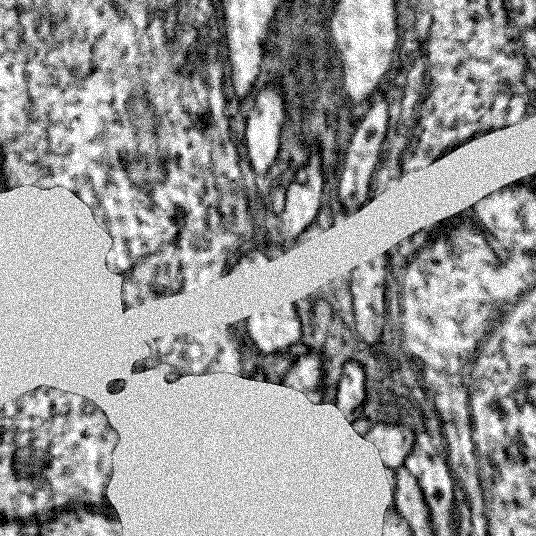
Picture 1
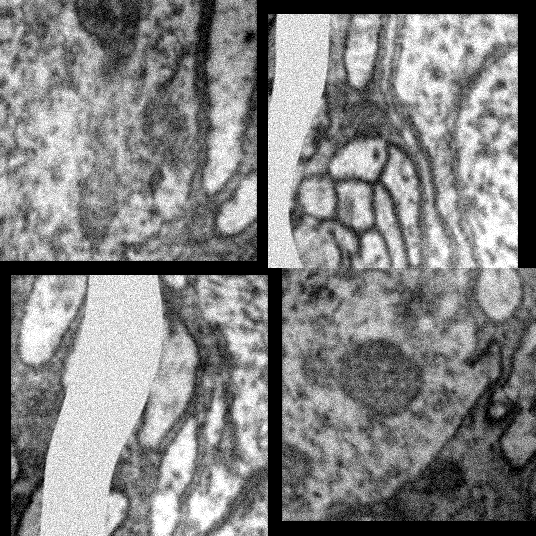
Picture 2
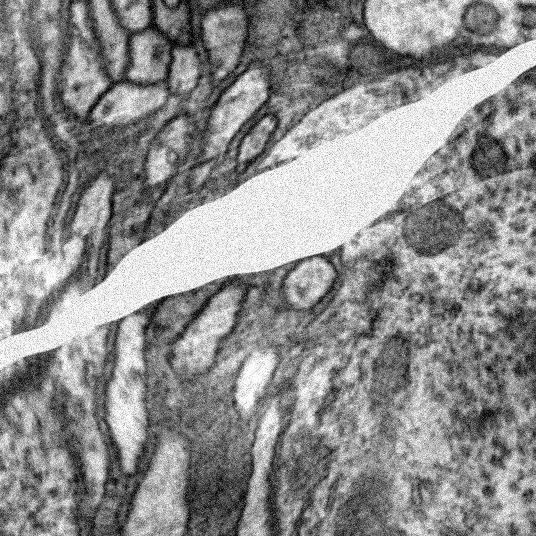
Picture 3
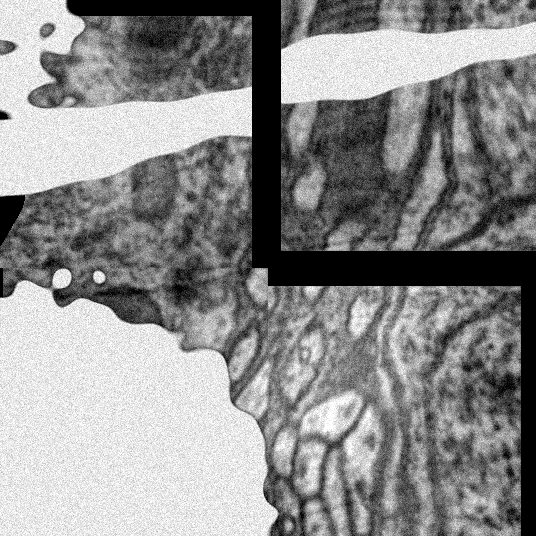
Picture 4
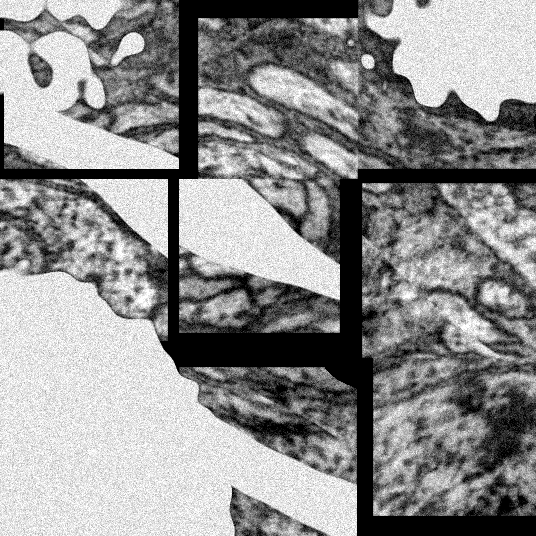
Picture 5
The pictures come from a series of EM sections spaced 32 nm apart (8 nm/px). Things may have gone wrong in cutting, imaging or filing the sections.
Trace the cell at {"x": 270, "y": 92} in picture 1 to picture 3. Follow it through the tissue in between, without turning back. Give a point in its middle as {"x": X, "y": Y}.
{"x": 257, "y": 368}

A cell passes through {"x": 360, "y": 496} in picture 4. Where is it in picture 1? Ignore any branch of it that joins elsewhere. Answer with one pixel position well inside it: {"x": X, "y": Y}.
{"x": 427, "y": 464}

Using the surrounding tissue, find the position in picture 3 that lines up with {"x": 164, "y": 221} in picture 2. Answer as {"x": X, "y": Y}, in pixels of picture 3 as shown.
{"x": 328, "y": 361}

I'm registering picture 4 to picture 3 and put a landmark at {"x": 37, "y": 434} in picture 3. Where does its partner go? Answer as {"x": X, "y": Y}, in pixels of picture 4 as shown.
{"x": 511, "y": 170}

